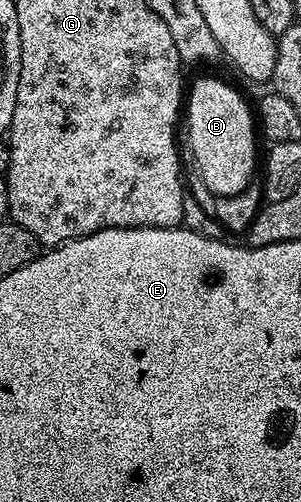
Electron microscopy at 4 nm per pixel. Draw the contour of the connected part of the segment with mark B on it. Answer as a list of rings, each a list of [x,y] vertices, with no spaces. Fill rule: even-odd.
[[[198,79],[188,87],[188,102],[184,107],[184,127],[190,134],[193,166],[198,168],[204,185],[217,195],[238,195],[256,179],[254,166],[259,166],[260,151],[254,140],[256,115],[246,99],[222,79]]]

